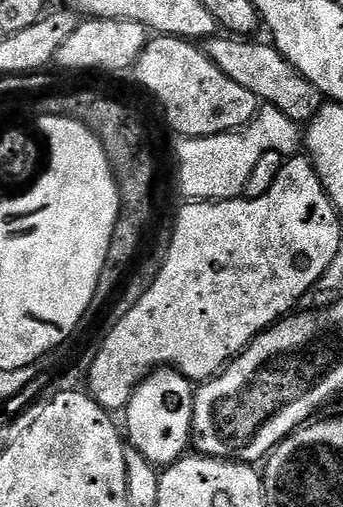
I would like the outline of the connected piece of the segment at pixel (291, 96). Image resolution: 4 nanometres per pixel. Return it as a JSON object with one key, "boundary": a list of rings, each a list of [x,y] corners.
{"boundary":[[[216,35],[206,42],[205,52],[207,54],[207,57],[213,59],[213,61],[217,63],[219,69],[225,75],[229,75],[229,79],[233,79],[235,83],[241,83],[241,87],[245,87],[245,91],[253,91],[253,95],[257,95],[260,102],[272,105],[273,107],[277,107],[281,111],[285,111],[285,115],[289,115],[289,119],[293,119],[294,121],[298,121],[300,123],[311,122],[311,120],[313,120],[317,115],[317,111],[319,110],[319,108],[322,107],[323,104],[325,104],[325,98],[323,94],[320,93],[317,87],[313,87],[313,83],[309,83],[309,79],[305,79],[305,75],[301,75],[301,71],[297,71],[297,67],[293,67],[293,63],[289,63],[282,57],[282,55],[279,54],[279,51],[275,48],[274,44],[266,43],[267,45],[262,45],[261,42],[255,40],[259,39],[244,39],[242,37],[237,37],[234,35]]]}

